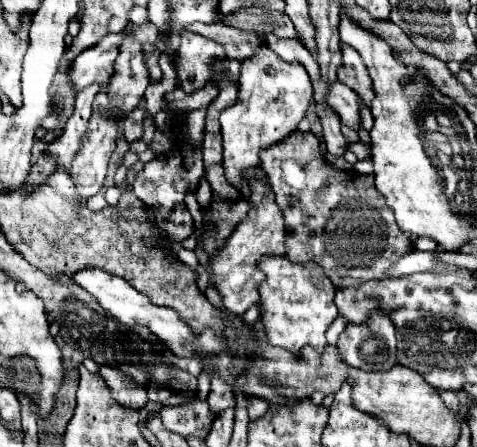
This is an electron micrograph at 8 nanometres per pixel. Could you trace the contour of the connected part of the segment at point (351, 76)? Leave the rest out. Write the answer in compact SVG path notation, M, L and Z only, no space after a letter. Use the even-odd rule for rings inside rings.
M343 44L341 54L343 54L343 68L339 68L339 80L343 84L347 84L349 88L353 88L353 92L357 92L361 96L361 100L369 106L375 92L371 88L371 78L367 76L367 68L365 68L359 52L355 48L349 48L347 44Z

